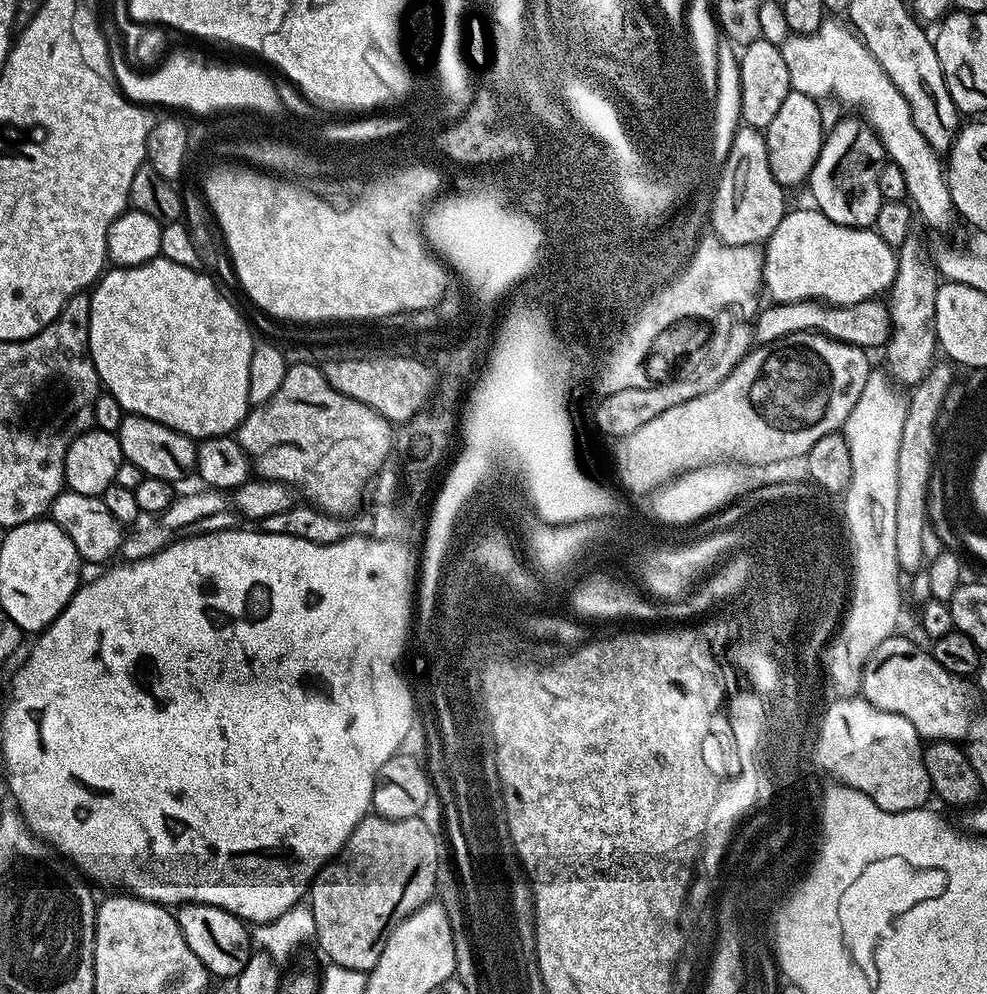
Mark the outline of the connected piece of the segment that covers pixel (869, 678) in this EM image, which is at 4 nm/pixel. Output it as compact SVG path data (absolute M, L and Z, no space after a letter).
M897 634L886 638L886 642L873 648L868 655L860 676L859 691L863 699L878 706L878 710L896 712L906 718L925 741L967 737L970 711L964 701L964 688L960 685L963 683L947 672L931 651L923 652L918 645L903 640L902 636Z

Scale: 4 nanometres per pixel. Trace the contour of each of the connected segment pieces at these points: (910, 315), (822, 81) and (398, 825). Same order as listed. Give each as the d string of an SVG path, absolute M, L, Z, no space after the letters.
M913 234L906 238L906 242L900 249L897 249L897 263L895 280L888 291L888 314L892 322L891 334L884 345L886 351L886 367L889 377L897 384L908 384L914 386L924 377L932 367L938 350L936 342L937 322L937 290L940 285L935 265L924 258L924 248L919 235Z
M826 18L818 30L810 34L792 34L780 46L780 53L782 58L786 58L786 70L790 73L793 92L817 98L833 92L842 103L861 112L859 115L863 123L882 142L887 159L902 170L907 199L919 219L921 216L928 224L946 224L952 216L954 218L946 168L941 157L940 160L936 157L939 156L937 149L932 148L922 136L922 130L914 126L910 106L906 98L902 98L898 86L890 80L886 70L878 66L874 54L870 54L867 46L843 19Z
M369 814L350 834L343 850L310 885L315 943L331 963L369 973L400 921L433 899L442 853L440 840L424 818L388 820Z

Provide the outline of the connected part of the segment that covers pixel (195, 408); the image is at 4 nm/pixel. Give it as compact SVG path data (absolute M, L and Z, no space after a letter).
M157 258L146 262L145 264L139 264L133 268L122 268L119 266L112 266L105 271L104 275L96 281L94 287L90 292L90 334L88 335L88 354L92 357L94 366L96 367L96 373L100 379L103 391L107 395L113 396L116 401L119 402L121 408L124 409L125 413L131 414L133 416L141 416L142 418L150 418L154 422L158 422L162 426L170 426L170 430L175 432L180 432L184 436L191 436L193 441L199 442L201 440L208 440L212 436L232 436L233 433L239 429L240 424L245 418L248 417L250 411L250 403L248 399L248 387L250 386L250 360L252 358L252 351L256 349L257 341L252 340L252 328L250 325L244 321L244 316L227 300L226 297L220 293L220 288L211 280L210 277L205 273L206 271L201 269L188 269L186 266L180 266L176 262L168 261L163 258Z

